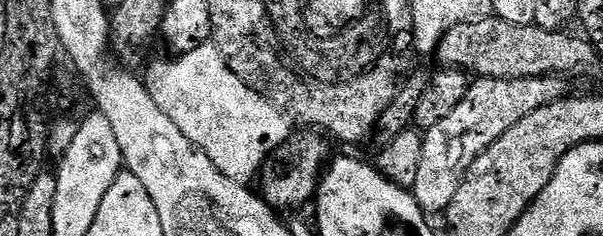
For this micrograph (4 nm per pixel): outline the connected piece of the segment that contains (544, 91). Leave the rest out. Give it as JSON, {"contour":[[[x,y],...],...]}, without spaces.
{"contour":[[[532,76],[514,80],[487,80],[477,78],[469,85],[467,98],[455,106],[452,114],[447,114],[443,122],[427,129],[423,136],[423,158],[419,158],[419,175],[411,189],[421,211],[426,214],[443,214],[455,198],[455,190],[463,182],[467,170],[515,122],[527,118],[544,104],[566,99],[566,81],[560,76]]]}

